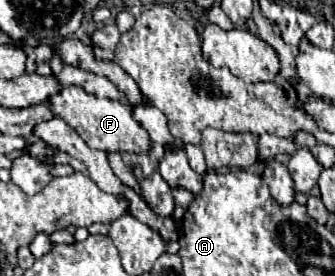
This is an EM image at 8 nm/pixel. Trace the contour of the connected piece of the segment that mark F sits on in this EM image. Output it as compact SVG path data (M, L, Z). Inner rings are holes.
M65 86L59 94L49 98L51 110L63 118L91 148L97 150L117 150L117 152L135 152L145 154L151 152L151 138L135 118L131 118L131 110L127 110L127 102L107 100L87 94L79 86Z

